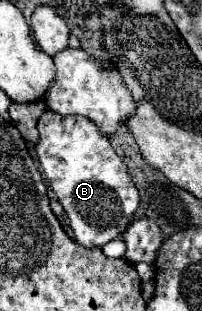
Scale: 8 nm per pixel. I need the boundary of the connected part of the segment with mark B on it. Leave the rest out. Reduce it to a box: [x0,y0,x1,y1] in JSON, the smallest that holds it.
[36,111,140,247]

